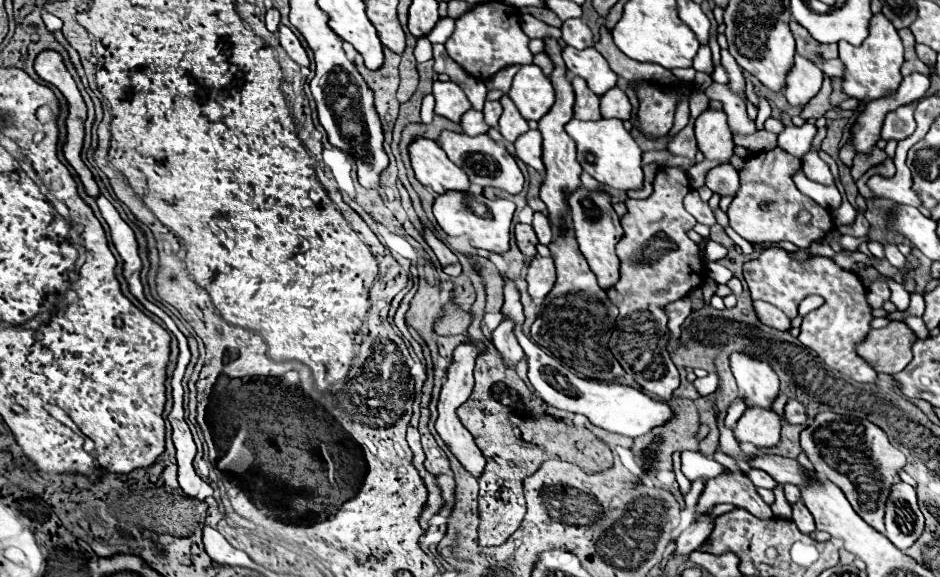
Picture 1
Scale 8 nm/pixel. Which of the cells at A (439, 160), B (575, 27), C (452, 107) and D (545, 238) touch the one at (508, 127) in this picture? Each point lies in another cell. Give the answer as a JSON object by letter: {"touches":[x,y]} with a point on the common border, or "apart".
{"A":"apart","B":"apart","C":"apart","D":"apart"}

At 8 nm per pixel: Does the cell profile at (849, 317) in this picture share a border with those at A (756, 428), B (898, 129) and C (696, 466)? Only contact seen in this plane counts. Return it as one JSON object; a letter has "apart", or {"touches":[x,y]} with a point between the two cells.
{"A":"apart","B":"apart","C":"apart"}

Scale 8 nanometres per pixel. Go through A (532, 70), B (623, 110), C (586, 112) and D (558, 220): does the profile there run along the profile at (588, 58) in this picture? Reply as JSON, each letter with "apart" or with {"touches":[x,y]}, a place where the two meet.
{"A":"apart","B":{"touches":[607,90]},"C":{"touches":[587,84]},"D":{"touches":[563,62]}}

